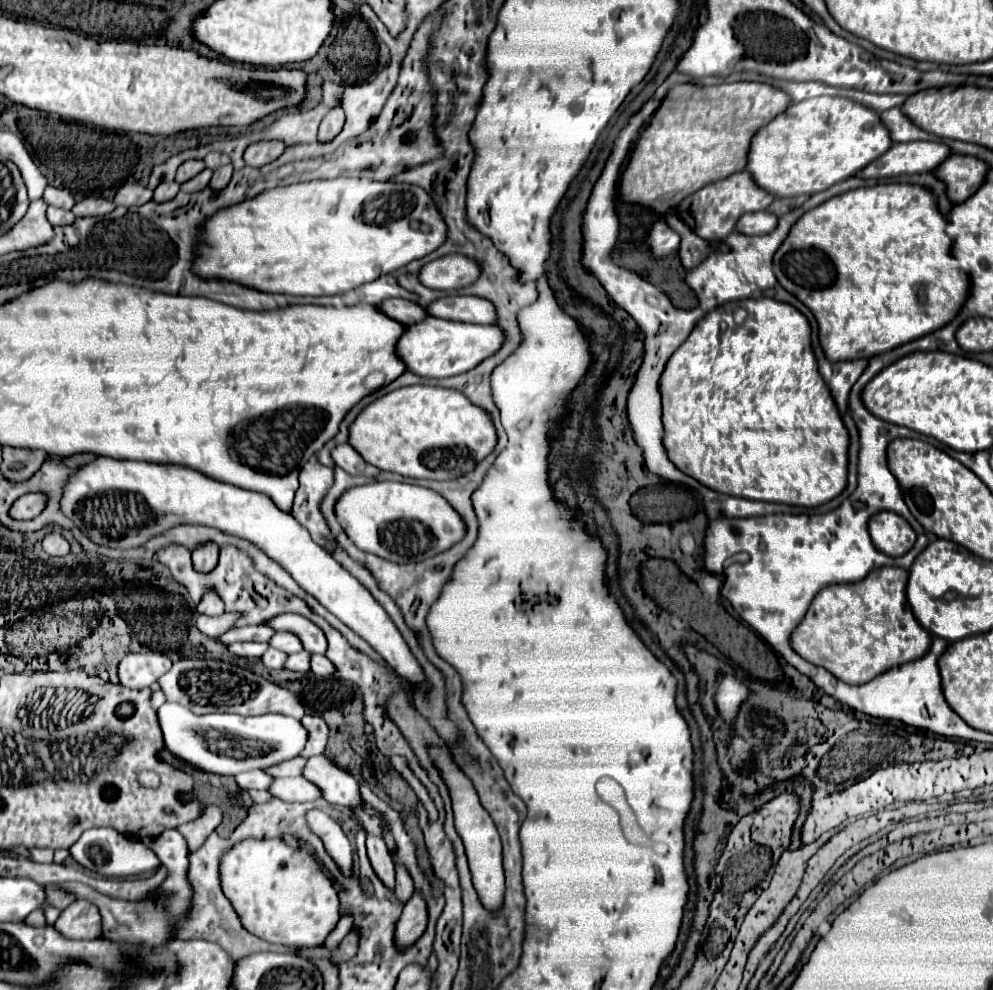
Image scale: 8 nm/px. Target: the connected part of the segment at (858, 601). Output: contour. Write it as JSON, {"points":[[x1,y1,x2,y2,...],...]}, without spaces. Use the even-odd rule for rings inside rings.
{"points":[[883,566,859,582,825,586,791,634,793,650,847,684,865,684,885,670,917,660,929,650,931,634,919,626,905,598,907,570]]}

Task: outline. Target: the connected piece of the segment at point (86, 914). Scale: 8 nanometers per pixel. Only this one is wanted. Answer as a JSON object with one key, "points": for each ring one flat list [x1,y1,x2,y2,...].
{"points":[[75,900,61,912,53,928,69,940,93,940,101,936,101,914,95,904]]}

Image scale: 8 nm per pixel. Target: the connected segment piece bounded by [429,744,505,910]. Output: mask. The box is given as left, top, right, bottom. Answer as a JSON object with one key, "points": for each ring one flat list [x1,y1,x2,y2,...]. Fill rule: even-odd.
{"points":[[429,744,429,756,431,756,433,764,437,766,437,770,439,770,441,778,449,790,453,816,455,816,455,830,465,844,469,868,473,874,473,886,475,886,481,902,485,902,485,908,497,910,497,906,503,902,503,892,505,892,505,876,503,876,503,866,501,866,501,840,499,840,497,828,495,828,489,812,481,806,473,782,457,766,457,762,449,754,449,750,435,746,435,744]]}

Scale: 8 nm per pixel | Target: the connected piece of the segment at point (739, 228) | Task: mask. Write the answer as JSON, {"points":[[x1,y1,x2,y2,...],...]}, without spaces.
{"points":[[749,212,737,220,735,232,745,234,745,236,757,236,757,234,769,234,769,230,773,230,773,226,777,226,775,214,771,214,771,212]]}

